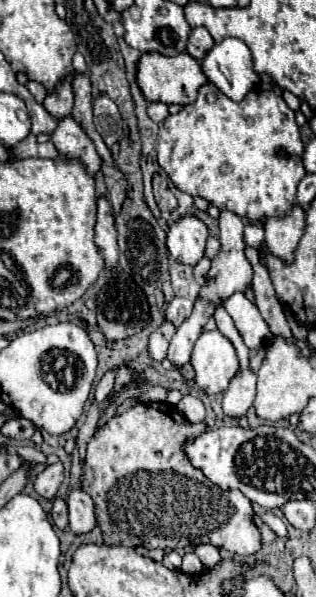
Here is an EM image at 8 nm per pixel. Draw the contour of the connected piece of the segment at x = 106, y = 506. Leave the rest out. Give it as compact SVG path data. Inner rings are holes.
M139 403L123 415L111 417L103 425L103 429L97 429L95 437L87 445L81 489L89 493L95 503L95 515L103 535L103 545L183 549L187 545L195 547L201 543L211 543L237 555L253 555L259 551L261 535L251 519L251 501L237 489L223 491L213 485L199 469L189 463L183 451L183 443L199 437L203 431L207 431L205 423L189 423L169 403Z

